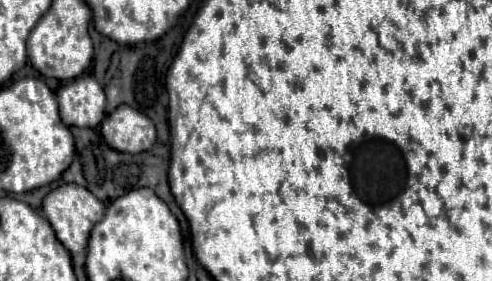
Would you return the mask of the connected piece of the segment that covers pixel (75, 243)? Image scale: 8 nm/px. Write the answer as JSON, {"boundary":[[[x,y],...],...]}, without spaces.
{"boundary":[[[63,184],[57,190],[49,192],[43,200],[43,216],[49,220],[49,224],[53,226],[53,232],[57,236],[57,240],[71,252],[77,254],[81,250],[87,248],[87,240],[89,234],[93,230],[93,226],[103,218],[105,214],[105,204],[101,200],[97,200],[87,188],[77,186],[77,184]]]}

